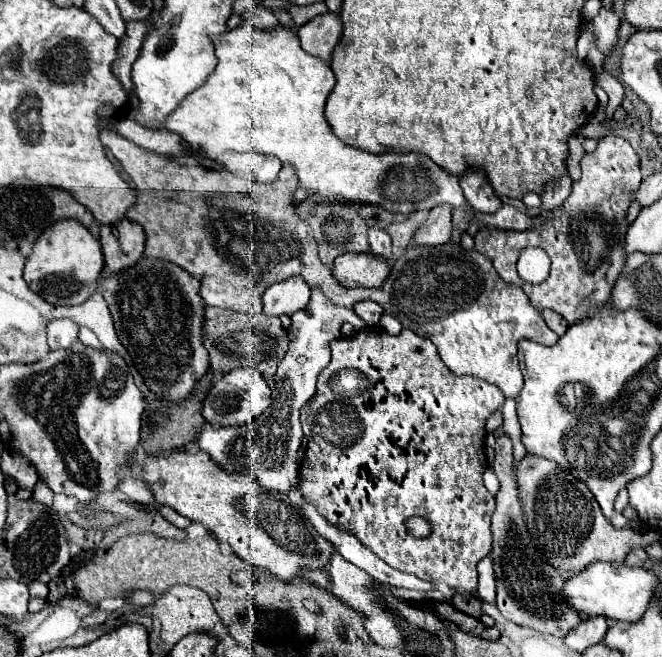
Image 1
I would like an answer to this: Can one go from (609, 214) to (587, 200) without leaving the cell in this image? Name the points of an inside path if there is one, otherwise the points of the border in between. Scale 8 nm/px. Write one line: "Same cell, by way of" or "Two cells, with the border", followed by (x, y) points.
Same cell, by way of (597, 208)

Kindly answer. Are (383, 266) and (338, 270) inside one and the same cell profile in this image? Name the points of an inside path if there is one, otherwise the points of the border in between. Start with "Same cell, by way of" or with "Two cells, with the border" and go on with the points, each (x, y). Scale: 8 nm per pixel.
Same cell, by way of (376, 273)

